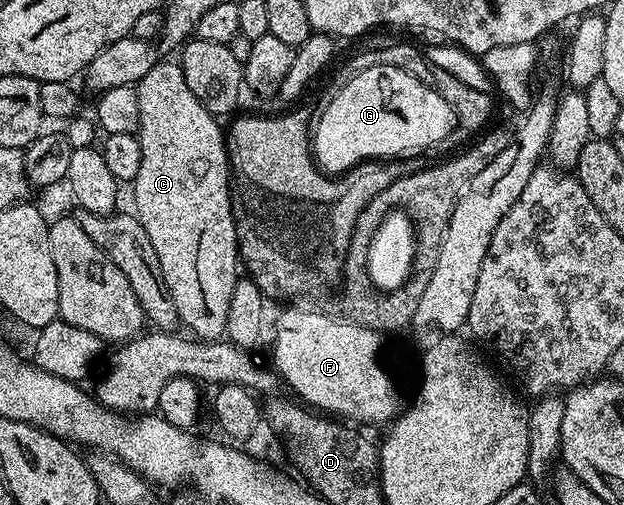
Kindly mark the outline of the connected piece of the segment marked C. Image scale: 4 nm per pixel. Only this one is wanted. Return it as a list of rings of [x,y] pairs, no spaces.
[[[161,60],[154,64],[154,68],[150,68],[150,72],[146,72],[146,76],[142,76],[142,80],[135,85],[138,98],[138,116],[140,117],[140,127],[138,137],[140,147],[142,148],[142,164],[138,168],[138,176],[135,182],[131,183],[130,190],[136,197],[136,208],[134,214],[140,219],[140,222],[146,233],[150,236],[150,241],[154,244],[154,249],[158,254],[158,261],[161,265],[161,274],[165,278],[166,286],[170,290],[170,294],[174,300],[174,306],[177,309],[177,315],[180,317],[180,326],[185,331],[191,332],[200,340],[216,340],[225,333],[227,328],[226,312],[230,312],[230,296],[234,293],[234,284],[238,281],[238,259],[240,250],[236,246],[236,234],[234,216],[232,215],[232,200],[230,187],[230,169],[228,148],[226,145],[226,134],[218,123],[217,115],[210,113],[202,104],[202,100],[198,100],[198,96],[194,96],[194,92],[190,92],[190,84],[186,84],[186,76],[182,72],[179,61]]]

